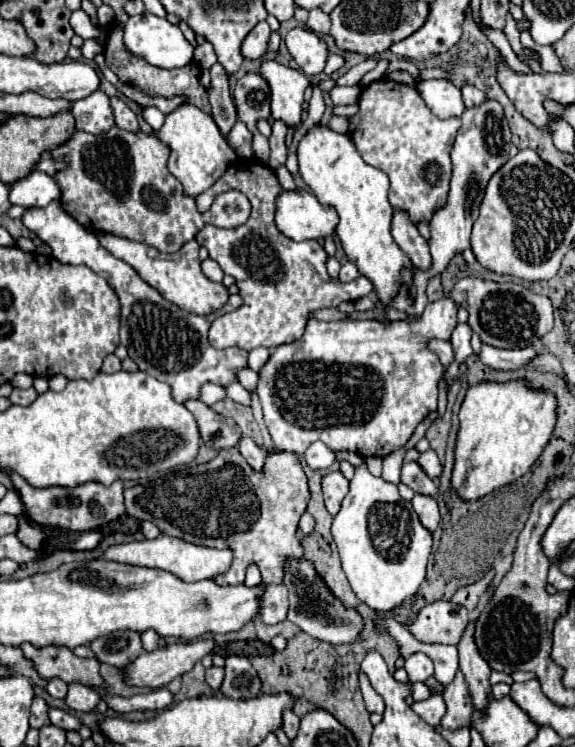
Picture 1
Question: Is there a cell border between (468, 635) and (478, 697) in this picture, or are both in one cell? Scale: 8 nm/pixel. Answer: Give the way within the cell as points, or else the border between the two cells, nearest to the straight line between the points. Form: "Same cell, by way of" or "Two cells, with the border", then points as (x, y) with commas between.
Same cell, by way of (468, 672)

